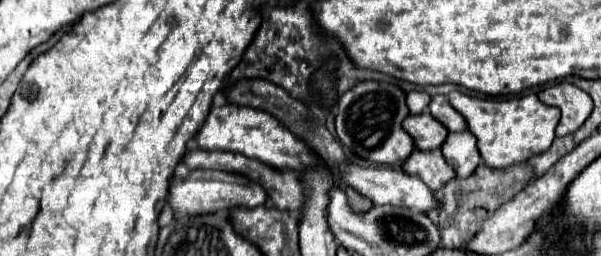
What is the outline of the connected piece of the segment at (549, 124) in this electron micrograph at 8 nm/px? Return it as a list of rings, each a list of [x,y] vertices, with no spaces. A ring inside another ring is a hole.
[[[452,91],[448,99],[452,107],[456,107],[460,115],[464,115],[468,129],[476,135],[484,163],[496,169],[524,163],[532,155],[546,151],[554,141],[554,129],[560,121],[560,109],[540,103],[534,93],[512,99],[482,99]]]

